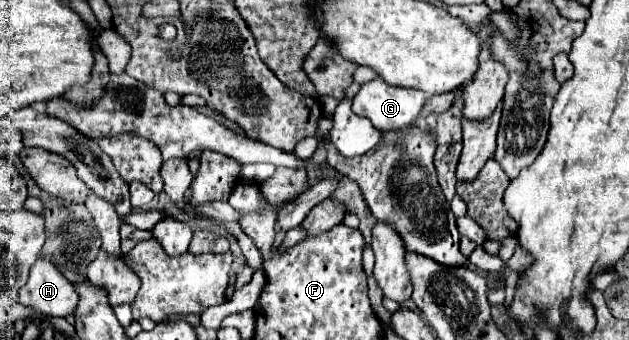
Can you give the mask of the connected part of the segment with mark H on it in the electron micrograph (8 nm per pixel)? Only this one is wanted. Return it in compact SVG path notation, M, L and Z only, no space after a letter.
M39 258L29 272L29 280L27 284L21 288L21 304L23 306L31 306L37 312L45 314L45 316L69 316L73 312L73 308L77 306L77 292L71 286L71 282L47 260Z

